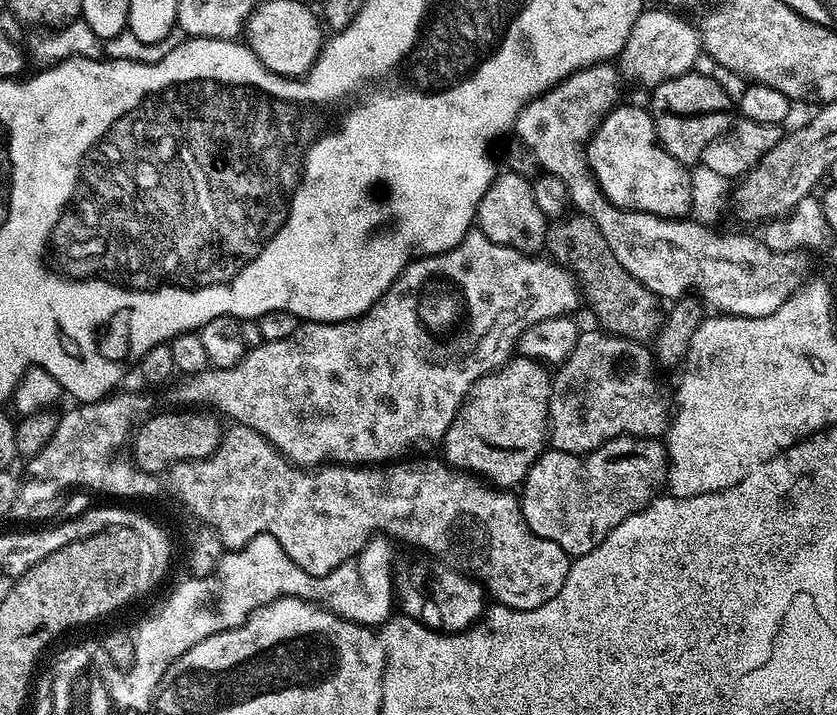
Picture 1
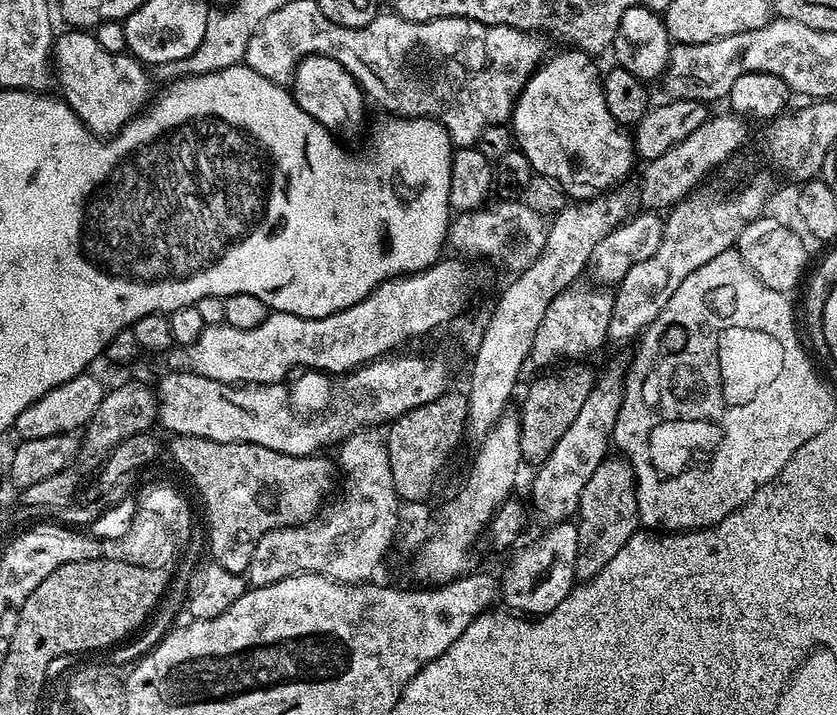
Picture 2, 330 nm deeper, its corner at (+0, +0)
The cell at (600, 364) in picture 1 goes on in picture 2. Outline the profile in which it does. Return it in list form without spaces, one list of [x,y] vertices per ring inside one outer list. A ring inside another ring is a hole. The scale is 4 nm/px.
[[[576,368],[565,376],[544,376],[528,388],[520,410],[519,448],[525,465],[538,466],[558,446],[558,438],[566,434],[566,426],[578,418],[578,410],[586,403],[594,383],[594,372],[588,368]]]

